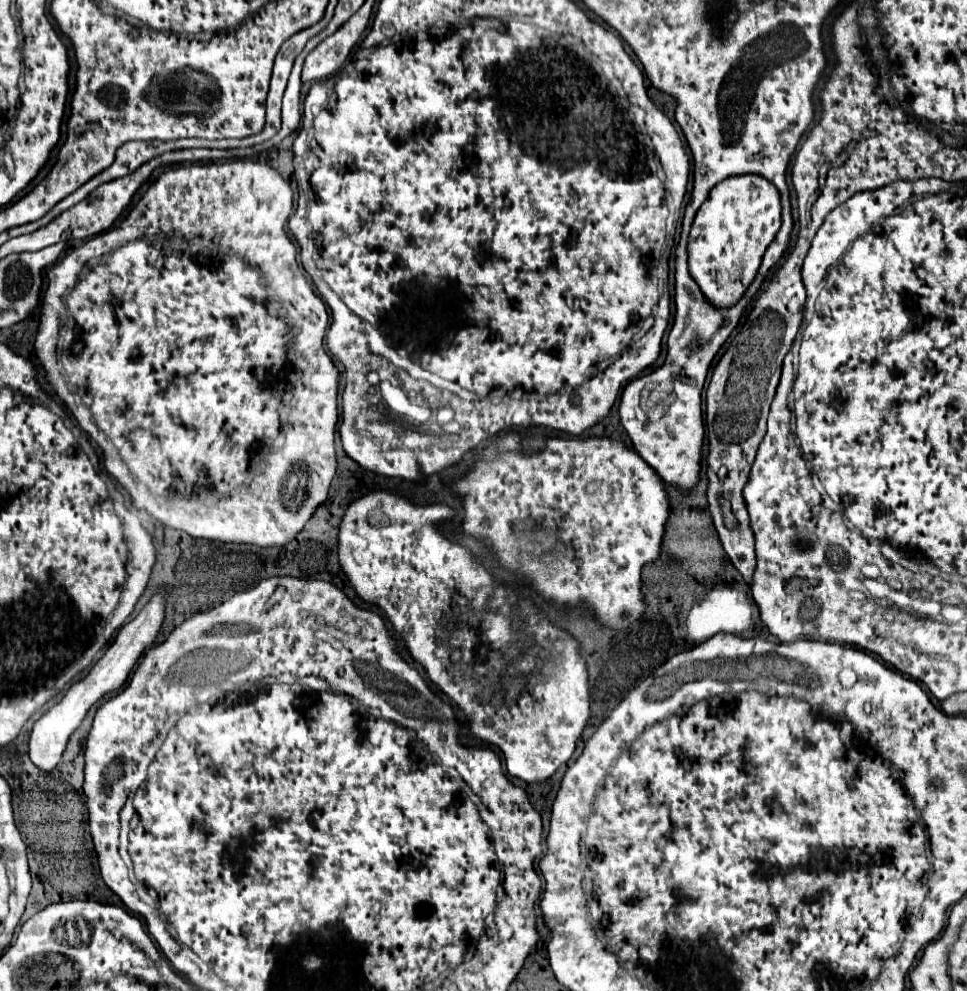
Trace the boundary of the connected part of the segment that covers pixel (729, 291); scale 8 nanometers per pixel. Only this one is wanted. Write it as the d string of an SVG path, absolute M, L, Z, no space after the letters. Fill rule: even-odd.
M729 176L729 180L723 180L709 192L709 200L701 204L693 226L689 234L687 254L689 254L689 274L701 288L703 296L709 300L713 308L731 308L731 304L737 304L741 300L741 294L747 292L749 284L755 280L761 256L765 254L765 248L775 240L777 232L781 228L781 196L773 182L765 180L763 176Z

